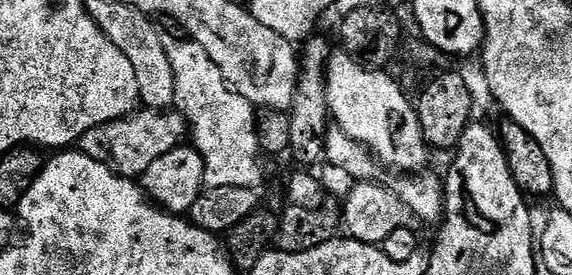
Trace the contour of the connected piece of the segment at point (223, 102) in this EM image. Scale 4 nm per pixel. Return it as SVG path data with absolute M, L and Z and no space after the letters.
M184 39L166 44L167 56L174 68L174 108L182 114L188 126L193 127L194 148L204 161L215 159L215 139L259 139L256 129L257 109L241 97L224 81L215 60L209 57L201 45Z

